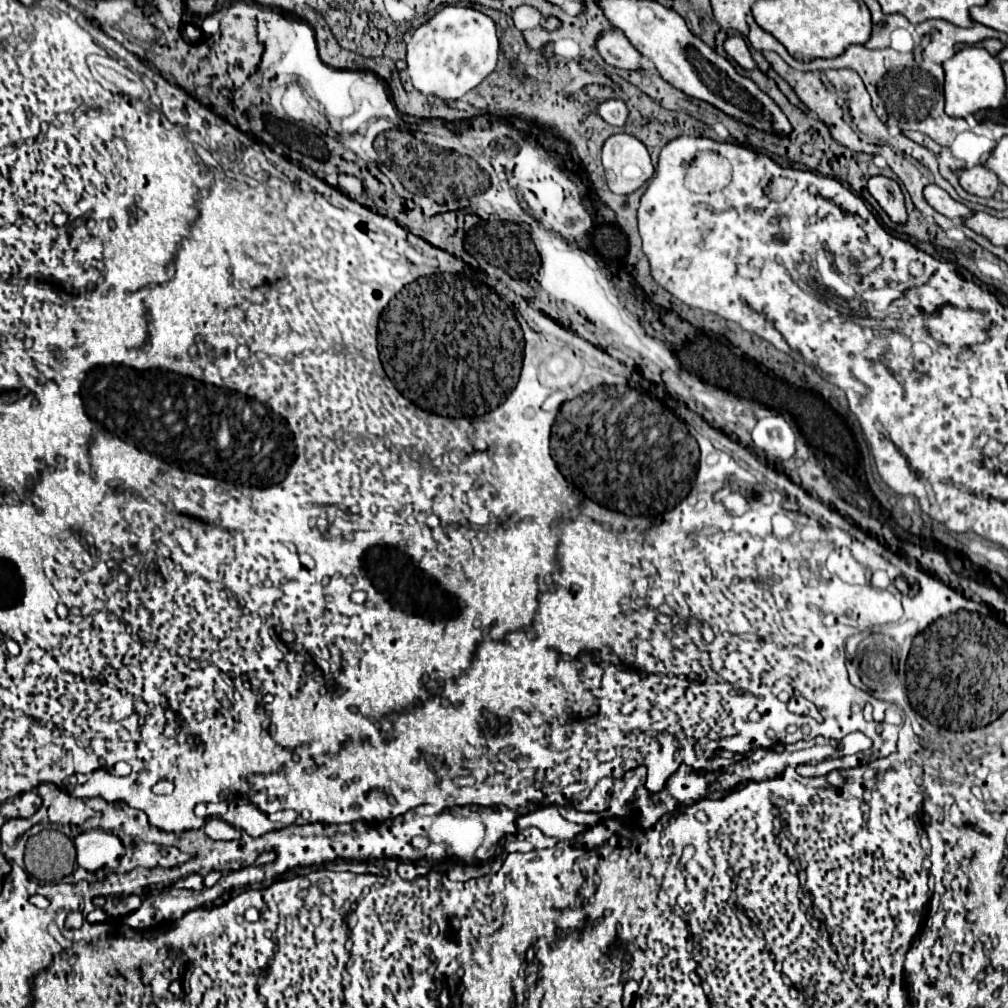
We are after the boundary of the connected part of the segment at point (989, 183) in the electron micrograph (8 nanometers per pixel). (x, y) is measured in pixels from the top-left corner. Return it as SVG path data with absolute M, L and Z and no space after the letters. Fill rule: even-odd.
M974 166L970 170L962 170L962 174L960 174L960 186L968 194L982 196L982 198L990 198L998 190L1000 180L986 166Z

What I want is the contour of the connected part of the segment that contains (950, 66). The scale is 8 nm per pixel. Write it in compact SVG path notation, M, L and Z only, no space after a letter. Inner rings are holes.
M976 46L962 48L950 60L944 62L944 100L946 100L946 114L950 118L966 118L976 110L998 108L1004 100L1004 92L1006 84L1000 60L990 56L984 48Z

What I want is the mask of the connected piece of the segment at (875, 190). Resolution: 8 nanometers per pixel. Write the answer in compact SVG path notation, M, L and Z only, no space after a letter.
M874 176L868 180L868 186L870 186L870 194L876 198L880 208L888 214L888 218L894 224L906 224L908 214L898 182L884 176Z

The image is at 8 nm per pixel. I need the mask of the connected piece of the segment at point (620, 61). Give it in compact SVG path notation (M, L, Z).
M616 28L602 32L598 40L598 52L610 66L616 66L622 70L640 70L642 54Z

